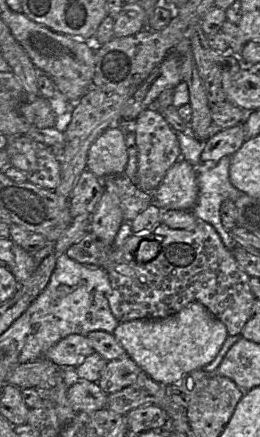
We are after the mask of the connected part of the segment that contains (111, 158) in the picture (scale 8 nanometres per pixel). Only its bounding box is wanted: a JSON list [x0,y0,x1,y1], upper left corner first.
[86,128,128,180]

